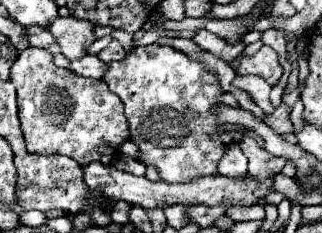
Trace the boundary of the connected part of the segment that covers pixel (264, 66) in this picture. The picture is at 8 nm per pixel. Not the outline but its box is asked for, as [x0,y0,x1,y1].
[234,47,283,85]

